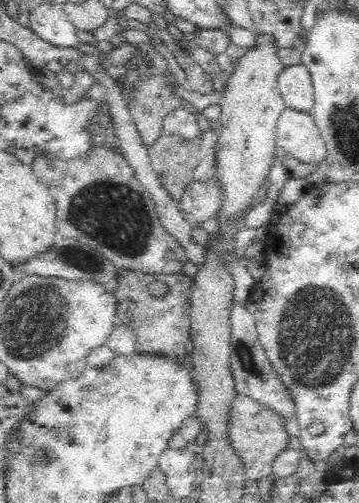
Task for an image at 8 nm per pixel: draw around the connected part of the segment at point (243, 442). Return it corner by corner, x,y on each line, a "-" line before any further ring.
237,395
230,415
230,438
245,466
247,479
258,480
271,475
278,455
289,447
291,435
281,415
266,408
253,398

